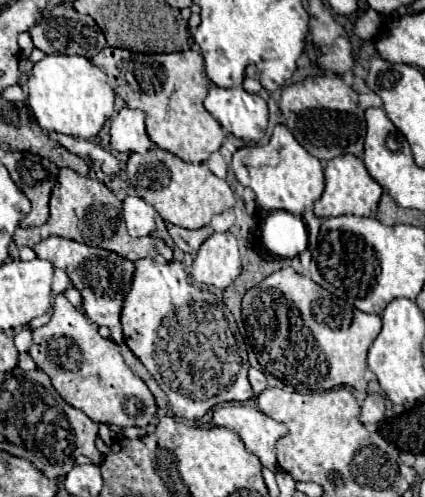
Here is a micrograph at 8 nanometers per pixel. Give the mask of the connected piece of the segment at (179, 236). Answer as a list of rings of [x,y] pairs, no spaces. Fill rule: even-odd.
[[[168,224],[168,232],[170,232],[174,244],[176,244],[180,250],[188,252],[190,256],[194,256],[194,254],[198,252],[198,248],[202,246],[202,242],[204,242],[208,236],[214,234],[212,226],[204,226],[204,228],[200,228],[200,230],[186,230],[186,228],[180,228],[180,226],[174,226],[174,224]]]

